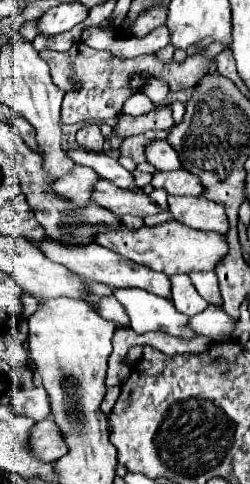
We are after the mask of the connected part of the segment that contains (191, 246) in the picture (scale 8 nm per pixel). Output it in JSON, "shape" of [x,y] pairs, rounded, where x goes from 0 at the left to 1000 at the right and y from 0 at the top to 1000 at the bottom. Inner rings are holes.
{"shape":[[[704,455],[656,459],[648,467],[616,467],[616,471],[568,467],[560,475],[512,475],[504,467],[472,467],[464,475],[440,475],[424,467],[384,467],[384,471],[400,475],[384,504],[432,508],[448,521],[544,545],[592,550],[616,562],[656,562],[664,570],[856,558],[912,525],[912,504],[888,483],[856,475],[776,475]]]}

